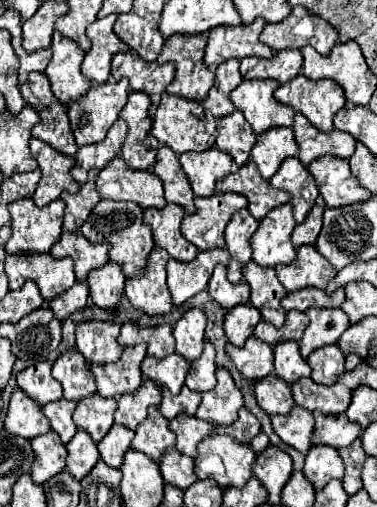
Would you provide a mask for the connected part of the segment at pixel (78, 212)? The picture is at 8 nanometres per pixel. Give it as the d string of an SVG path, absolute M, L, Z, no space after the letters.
M92 168L88 172L88 182L82 184L76 194L64 192L60 196L66 202L66 210L64 210L64 230L70 230L70 232L80 230L82 224L86 222L86 218L90 216L92 208L100 202L100 194L96 192L96 186L94 186L96 176L98 176L98 170Z

